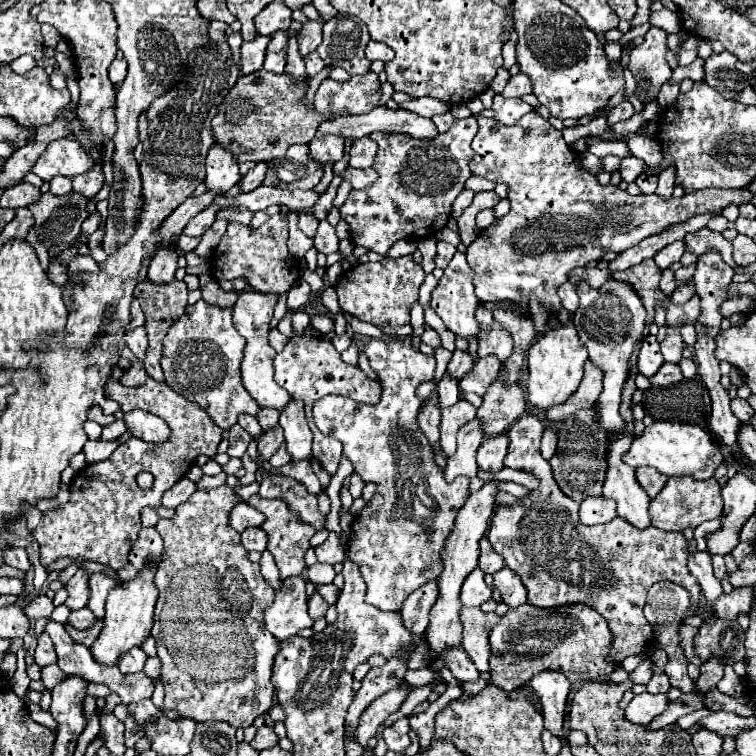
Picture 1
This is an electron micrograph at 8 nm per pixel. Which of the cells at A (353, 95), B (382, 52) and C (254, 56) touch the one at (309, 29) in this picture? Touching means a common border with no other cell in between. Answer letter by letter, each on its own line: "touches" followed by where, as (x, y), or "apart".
A: apart
B: apart
C: apart

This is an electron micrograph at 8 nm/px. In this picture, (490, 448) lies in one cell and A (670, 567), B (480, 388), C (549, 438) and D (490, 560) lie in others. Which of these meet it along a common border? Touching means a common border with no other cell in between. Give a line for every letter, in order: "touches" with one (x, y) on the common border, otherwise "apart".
A: touches (507, 448)
B: apart
C: apart
D: apart

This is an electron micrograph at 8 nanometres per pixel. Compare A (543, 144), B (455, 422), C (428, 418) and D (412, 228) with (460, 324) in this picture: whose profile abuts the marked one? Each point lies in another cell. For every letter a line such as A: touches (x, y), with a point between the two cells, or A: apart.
A: touches (472, 278)
B: apart
C: apart
D: apart

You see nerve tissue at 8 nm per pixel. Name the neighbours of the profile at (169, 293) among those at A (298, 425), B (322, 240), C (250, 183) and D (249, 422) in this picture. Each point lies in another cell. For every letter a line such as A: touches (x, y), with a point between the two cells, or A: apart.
A: apart
B: apart
C: apart
D: apart

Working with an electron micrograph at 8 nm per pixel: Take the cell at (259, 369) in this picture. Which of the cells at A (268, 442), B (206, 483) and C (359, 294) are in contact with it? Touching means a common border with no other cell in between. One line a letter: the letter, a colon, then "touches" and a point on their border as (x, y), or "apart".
A: apart
B: apart
C: apart

